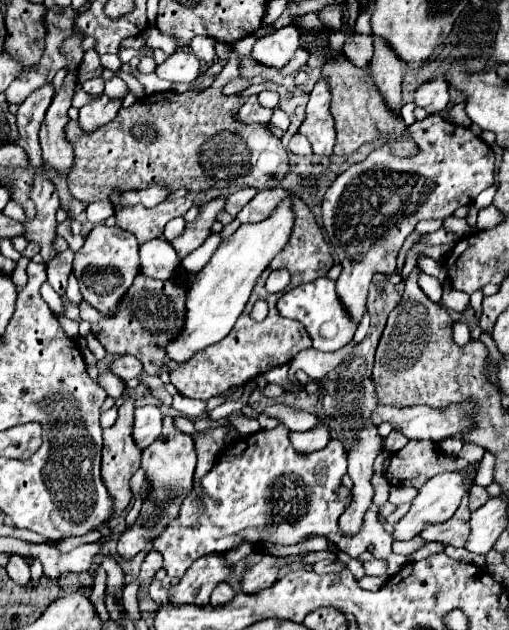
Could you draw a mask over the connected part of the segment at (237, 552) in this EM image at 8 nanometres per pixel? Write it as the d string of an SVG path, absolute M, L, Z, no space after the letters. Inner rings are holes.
M243 541L239 546L237 546L237 548L233 548L233 550L225 554L225 560L227 564L233 565L238 561L244 559L253 551L254 551L254 544L251 544L251 542Z

